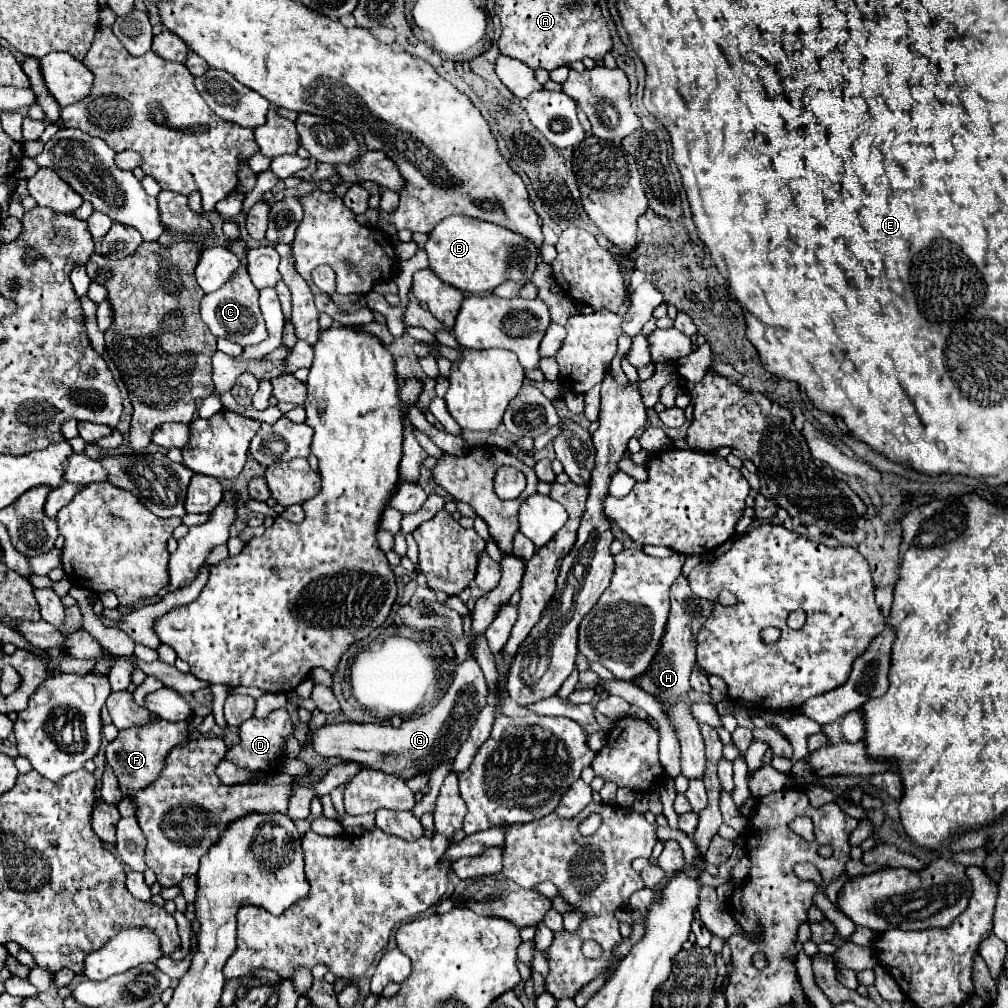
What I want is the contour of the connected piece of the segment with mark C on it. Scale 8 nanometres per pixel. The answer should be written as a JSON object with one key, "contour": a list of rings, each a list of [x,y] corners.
{"contour":[[[237,240],[231,246],[231,252],[235,252],[241,258],[241,268],[239,272],[217,292],[205,294],[201,300],[201,318],[207,324],[207,328],[211,330],[213,336],[217,338],[229,338],[241,346],[251,346],[251,344],[259,344],[263,340],[267,340],[267,328],[263,324],[263,316],[259,310],[259,290],[251,284],[249,276],[247,276],[247,268],[245,268],[245,254],[243,254],[245,242]]]}

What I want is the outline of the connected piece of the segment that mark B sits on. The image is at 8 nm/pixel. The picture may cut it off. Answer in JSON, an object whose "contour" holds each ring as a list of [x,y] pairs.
{"contour":[[[447,216],[441,220],[429,234],[425,252],[429,256],[429,268],[443,282],[471,294],[491,294],[507,280],[531,280],[539,262],[537,248],[523,236],[467,216]]]}

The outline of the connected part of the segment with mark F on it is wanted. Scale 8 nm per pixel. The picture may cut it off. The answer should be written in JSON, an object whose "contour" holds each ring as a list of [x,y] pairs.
{"contour":[[[151,720],[147,726],[141,728],[129,728],[119,732],[119,736],[107,744],[105,756],[107,764],[113,768],[113,774],[119,780],[119,790],[123,798],[131,798],[131,792],[137,792],[139,788],[147,788],[153,780],[159,778],[159,772],[163,770],[163,760],[167,758],[167,752],[175,748],[175,744],[187,744],[191,740],[191,734],[187,732],[185,722],[167,722],[167,720]]]}

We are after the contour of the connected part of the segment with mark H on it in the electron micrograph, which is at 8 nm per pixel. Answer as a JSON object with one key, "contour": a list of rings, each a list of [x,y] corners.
{"contour":[[[679,576],[675,580],[675,584],[671,586],[671,610],[669,610],[669,618],[667,618],[665,636],[659,644],[659,652],[655,654],[655,660],[651,662],[647,672],[643,672],[635,680],[631,680],[631,684],[639,686],[647,694],[655,696],[665,706],[665,714],[673,722],[677,740],[681,744],[681,774],[685,778],[703,778],[703,772],[705,772],[705,744],[703,744],[703,736],[699,732],[697,720],[691,714],[693,700],[689,696],[689,690],[691,690],[689,678],[697,664],[697,660],[695,660],[697,632],[707,622],[707,616],[711,616],[713,606],[715,604],[711,604],[711,600],[703,600],[703,598],[695,596],[689,588],[687,578]]]}

